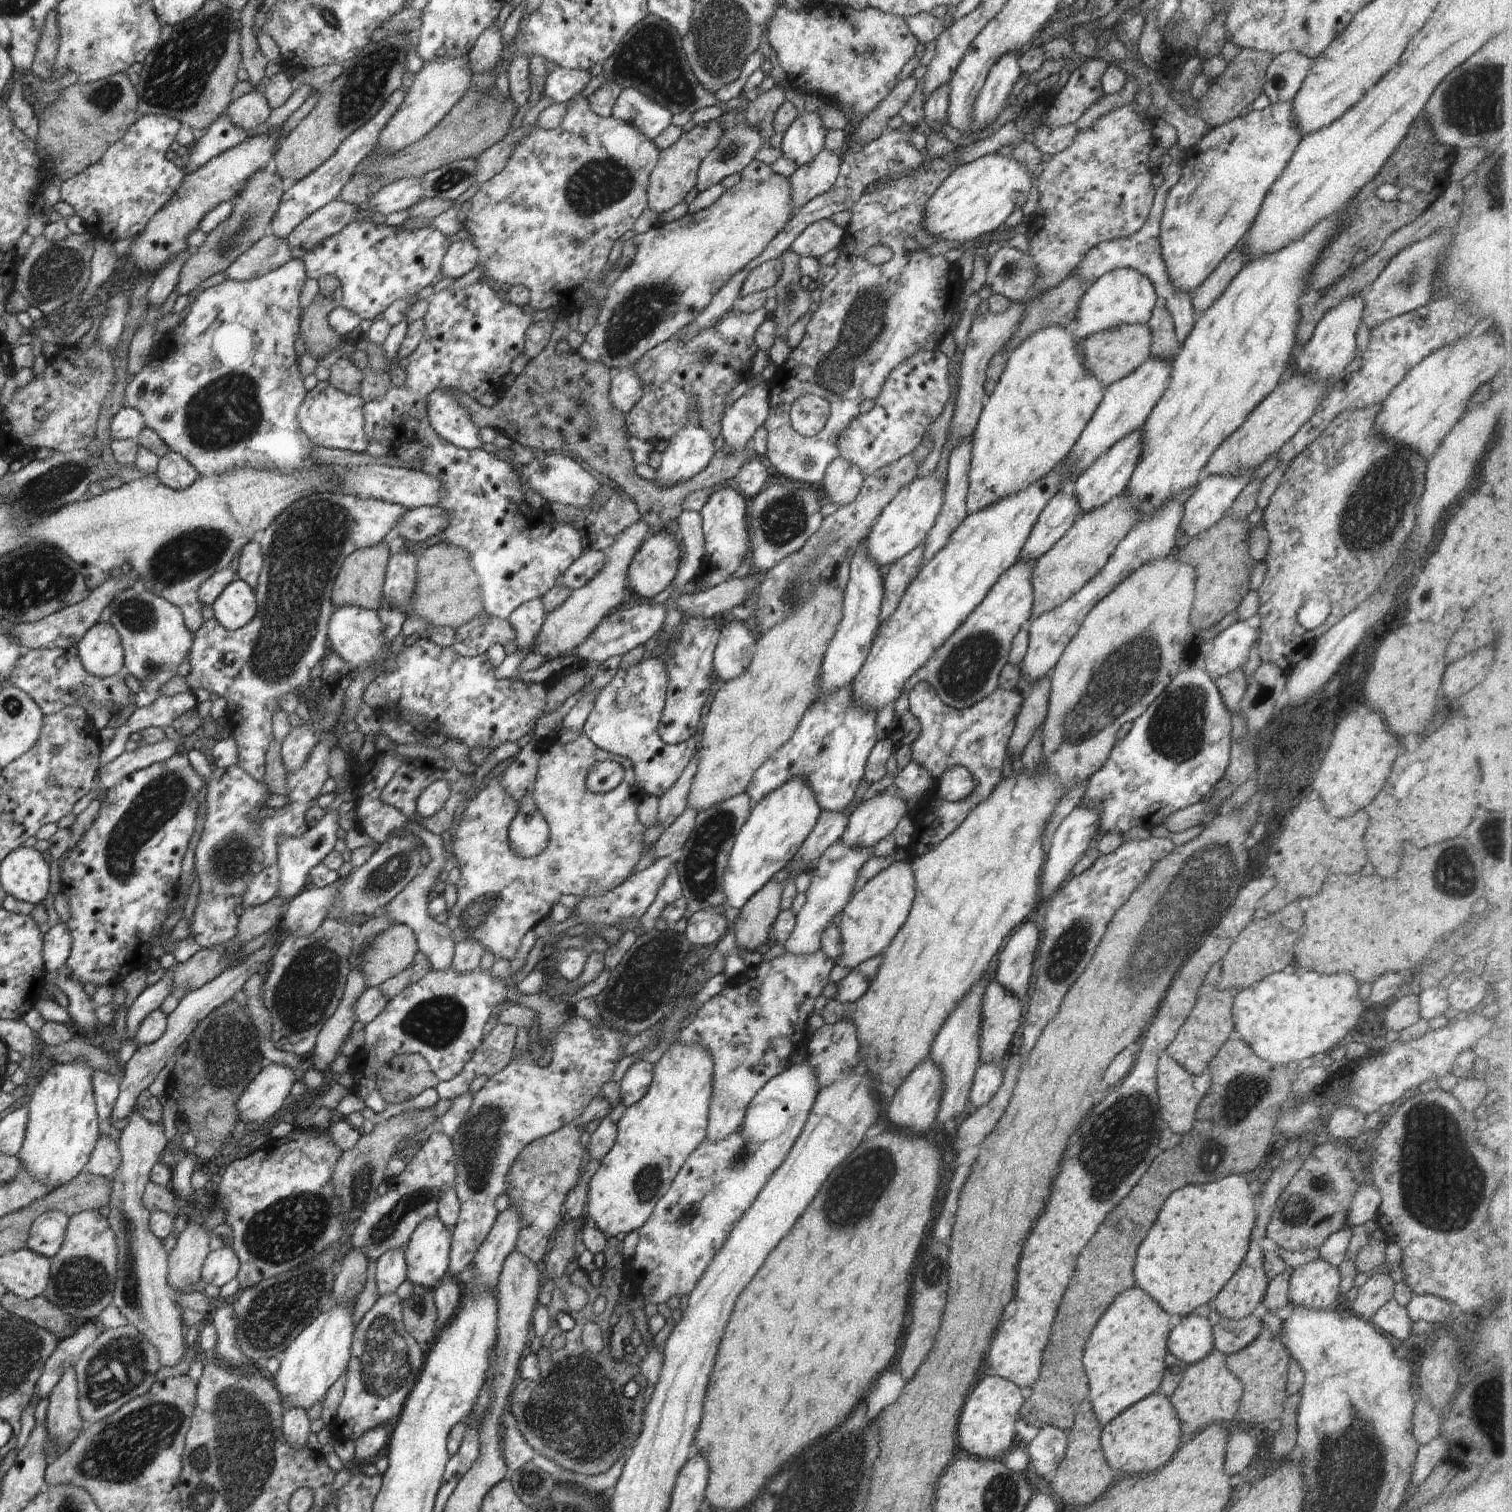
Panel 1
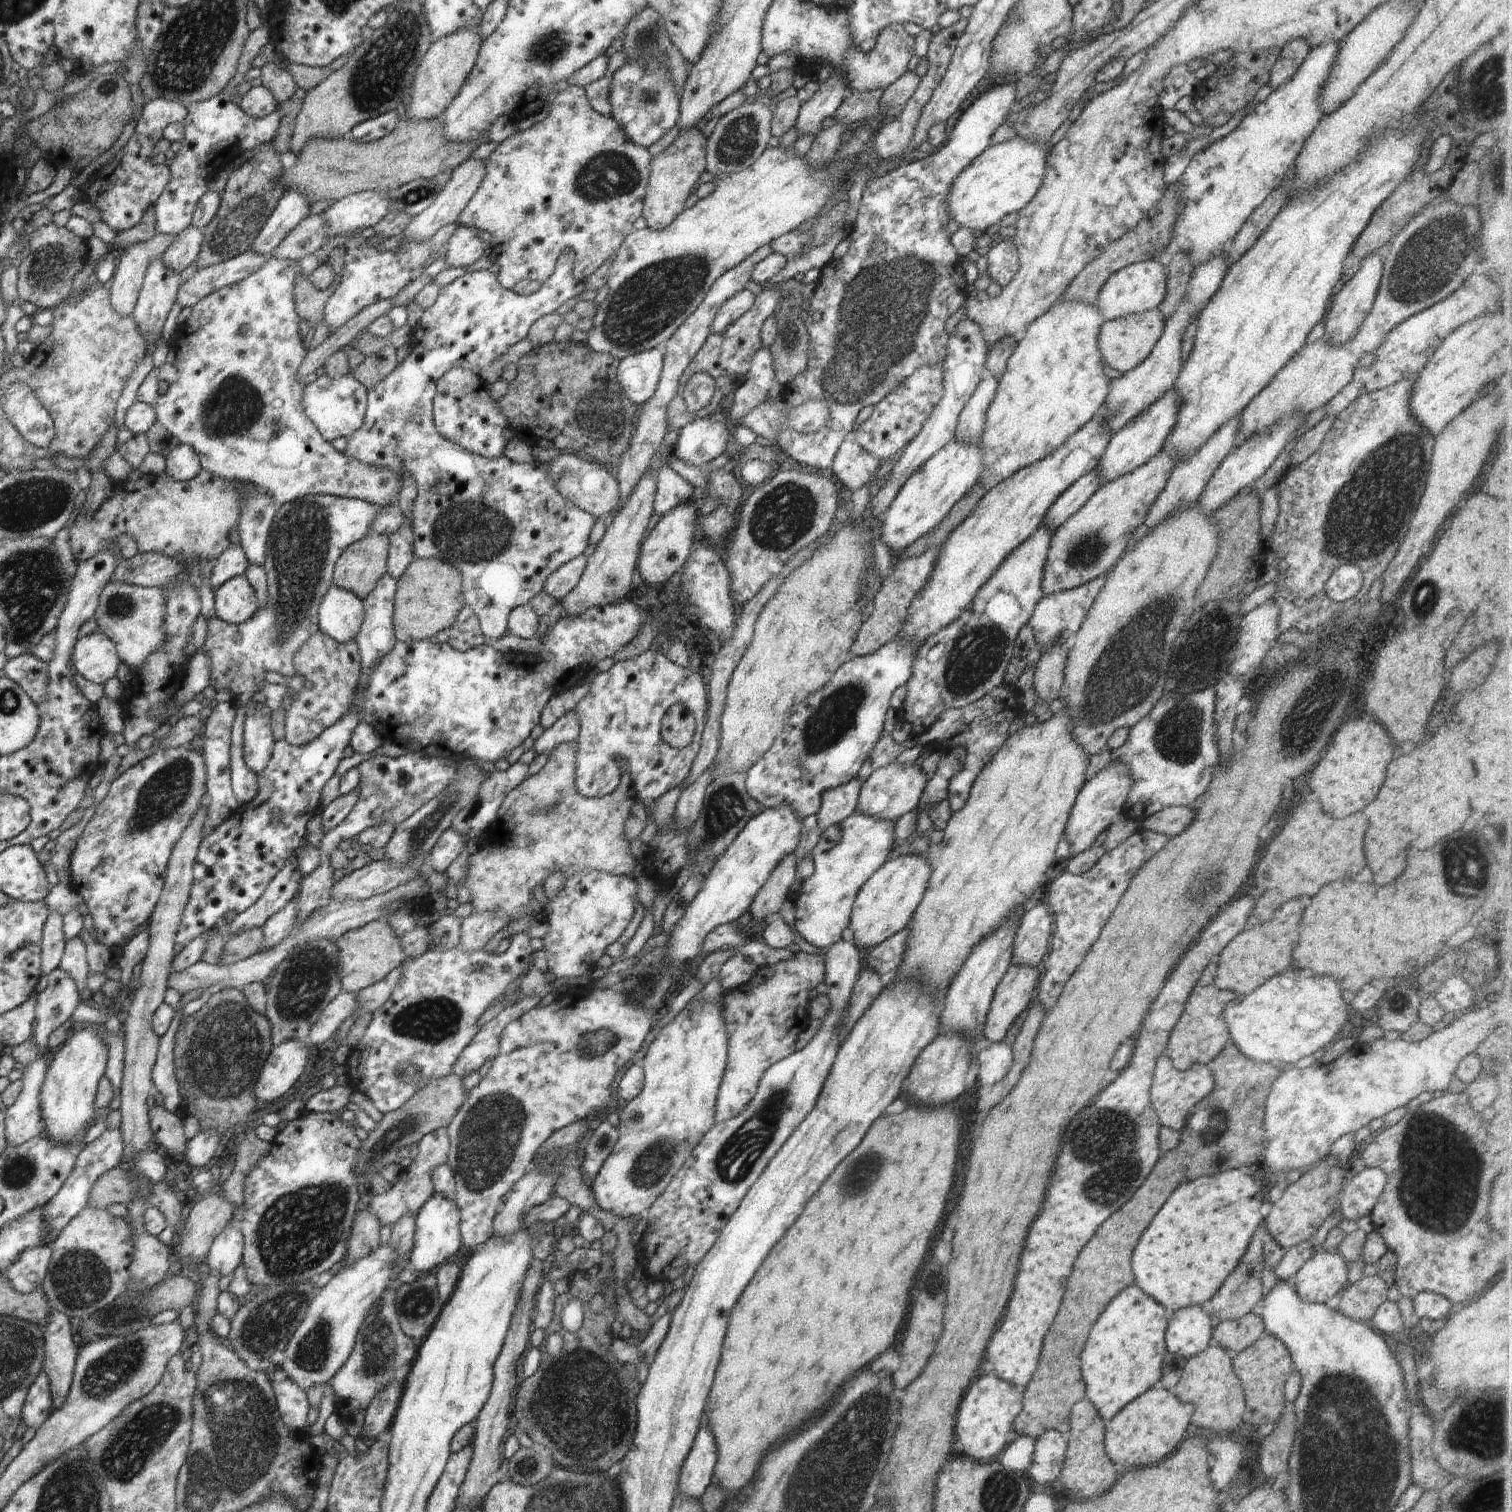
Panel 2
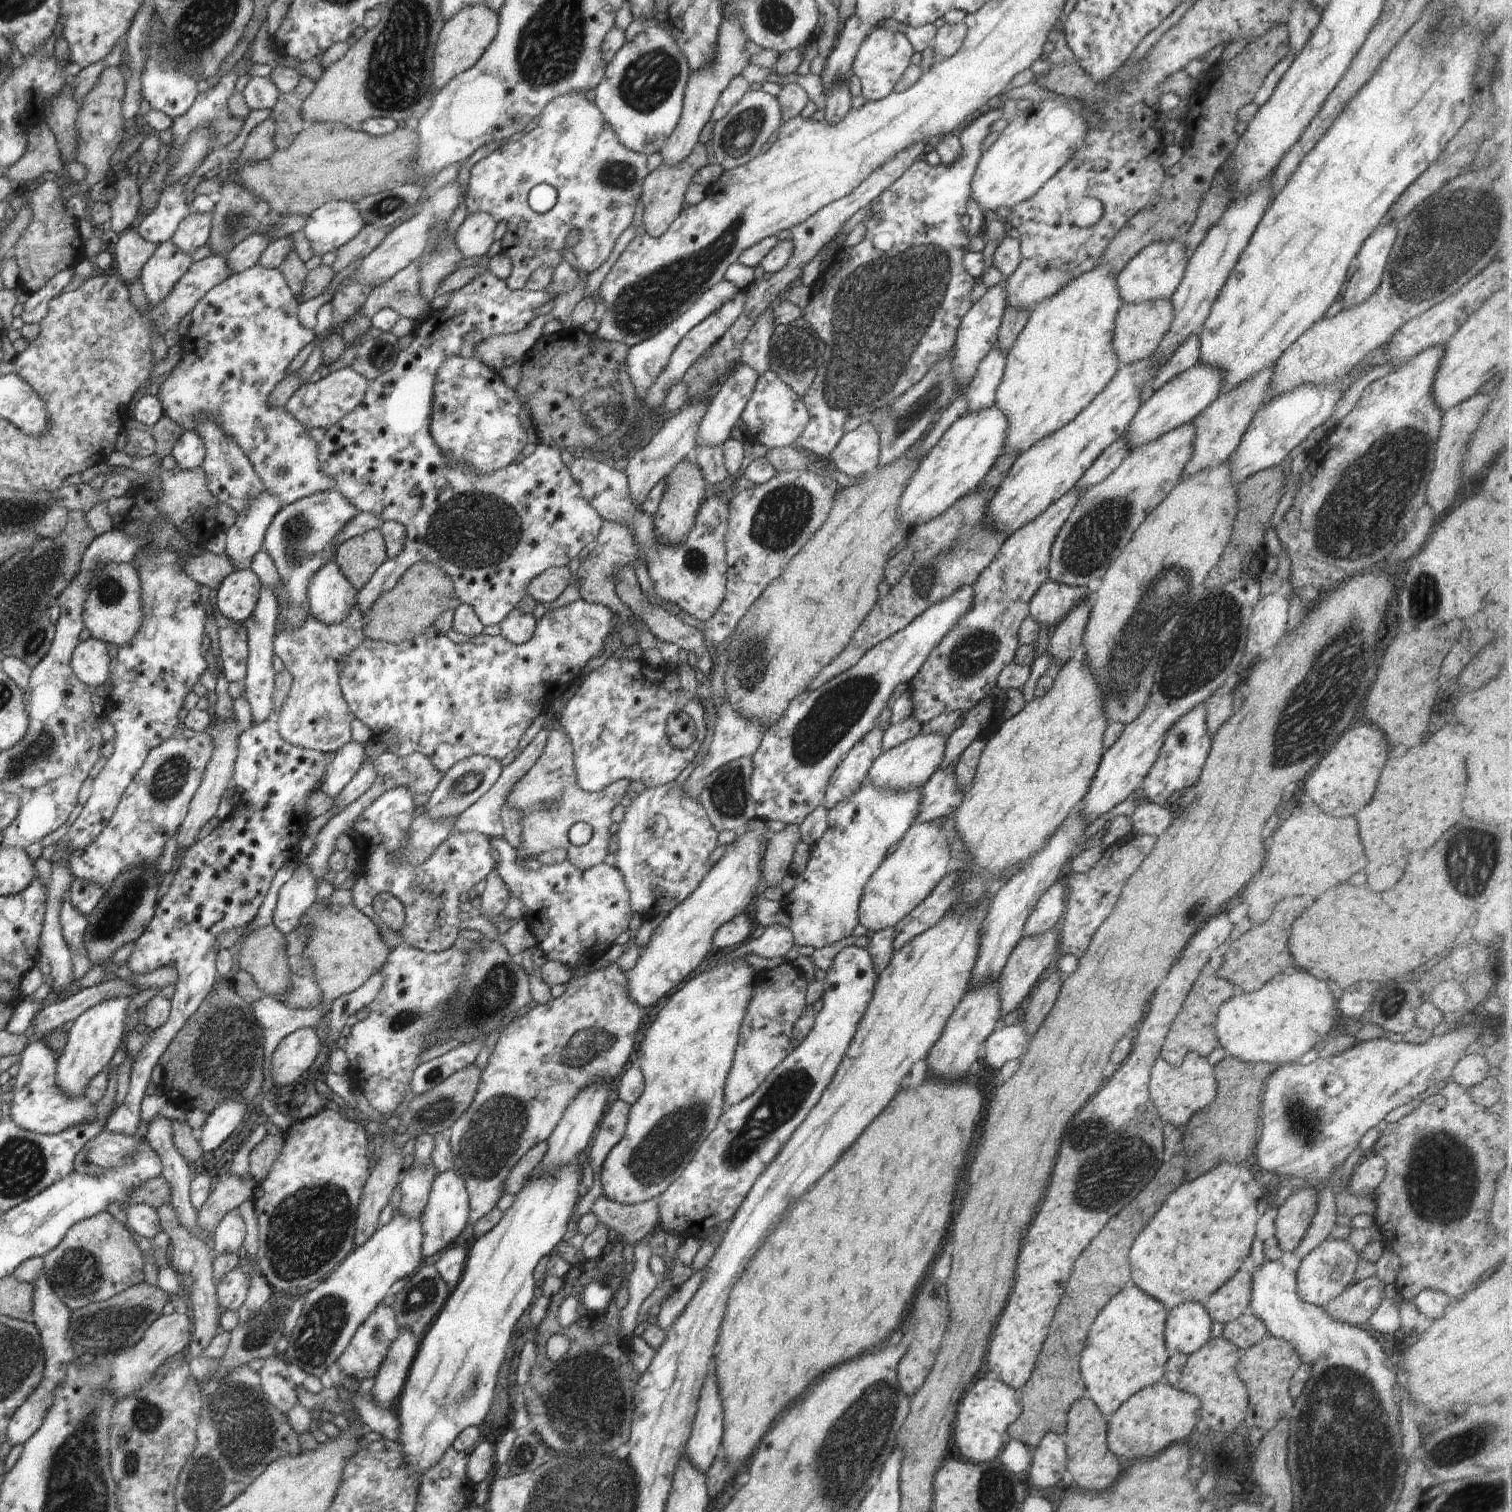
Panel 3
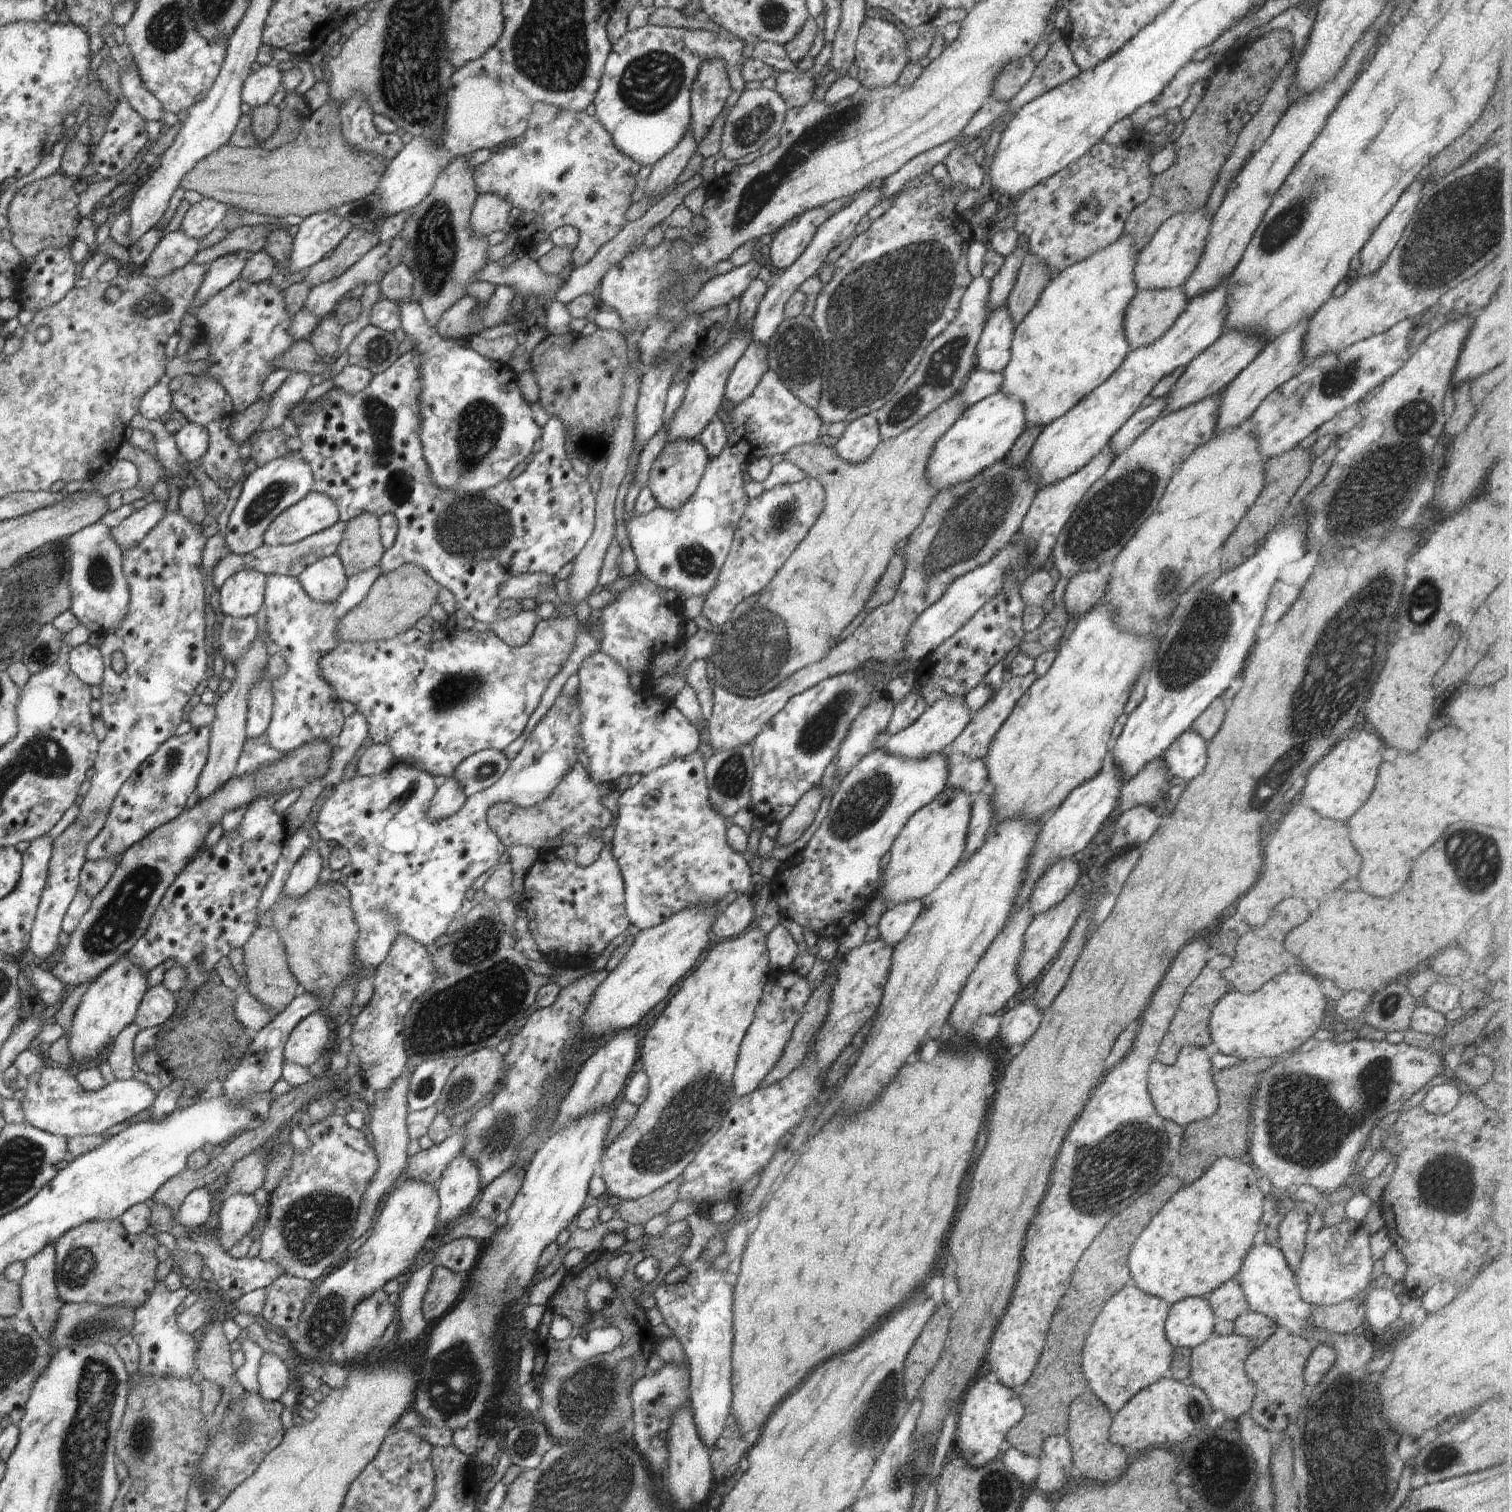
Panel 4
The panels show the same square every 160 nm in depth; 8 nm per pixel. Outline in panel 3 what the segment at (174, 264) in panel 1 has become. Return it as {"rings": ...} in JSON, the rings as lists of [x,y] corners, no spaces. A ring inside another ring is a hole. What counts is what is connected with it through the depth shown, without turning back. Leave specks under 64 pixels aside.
{"rings":[[[212,211],[202,214],[192,212],[179,222],[171,241],[186,254],[196,252],[210,238],[212,219]]]}

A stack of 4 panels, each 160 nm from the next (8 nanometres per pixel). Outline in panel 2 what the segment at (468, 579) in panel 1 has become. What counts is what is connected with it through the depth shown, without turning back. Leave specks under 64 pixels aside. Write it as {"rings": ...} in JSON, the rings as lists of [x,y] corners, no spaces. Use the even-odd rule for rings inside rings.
{"rings":[[[415,557],[397,580],[393,625],[398,641],[411,643],[422,639],[430,640],[431,636],[448,630],[460,611],[467,606],[462,581],[460,571],[450,563],[434,557]]]}

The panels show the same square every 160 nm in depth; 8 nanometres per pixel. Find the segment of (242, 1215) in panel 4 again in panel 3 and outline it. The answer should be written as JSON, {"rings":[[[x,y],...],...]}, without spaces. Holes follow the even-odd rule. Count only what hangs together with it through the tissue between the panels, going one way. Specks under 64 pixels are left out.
{"rings":[[[237,1210],[226,1214],[213,1230],[213,1250],[218,1254],[236,1253],[244,1244],[246,1224]]]}

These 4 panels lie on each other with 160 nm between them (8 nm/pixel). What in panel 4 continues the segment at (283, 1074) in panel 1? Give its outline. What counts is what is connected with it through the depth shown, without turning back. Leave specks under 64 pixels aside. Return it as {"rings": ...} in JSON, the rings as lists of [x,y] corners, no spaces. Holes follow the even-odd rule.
{"rings":[[[315,1011],[292,1030],[284,1048],[286,1062],[308,1068],[322,1056],[330,1038],[330,1028],[325,1015],[324,1011]]]}

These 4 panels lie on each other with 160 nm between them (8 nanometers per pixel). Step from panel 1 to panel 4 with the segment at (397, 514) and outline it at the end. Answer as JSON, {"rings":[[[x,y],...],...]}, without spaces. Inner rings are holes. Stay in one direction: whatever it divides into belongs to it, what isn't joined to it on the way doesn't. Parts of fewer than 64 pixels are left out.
{"rings":[[[313,491],[301,502],[278,514],[264,534],[264,545],[292,545],[332,528],[340,520],[336,502]]]}

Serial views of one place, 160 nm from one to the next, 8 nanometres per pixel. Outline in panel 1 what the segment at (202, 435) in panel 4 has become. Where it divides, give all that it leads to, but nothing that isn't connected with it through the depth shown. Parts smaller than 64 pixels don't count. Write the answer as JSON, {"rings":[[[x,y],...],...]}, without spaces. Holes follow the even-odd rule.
{"rings":[[[168,452],[159,459],[154,474],[163,485],[175,491],[188,488],[200,476],[194,466],[175,452]]]}

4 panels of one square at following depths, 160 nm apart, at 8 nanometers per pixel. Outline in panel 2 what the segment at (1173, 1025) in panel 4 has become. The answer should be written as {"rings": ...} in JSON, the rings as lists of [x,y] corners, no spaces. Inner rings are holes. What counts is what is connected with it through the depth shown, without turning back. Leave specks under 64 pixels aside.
{"rings":[[[1214,958],[1204,968],[1195,987],[1187,998],[1185,1009],[1178,1019],[1169,1036],[1168,1044],[1163,1055],[1170,1058],[1174,1068],[1179,1071],[1188,1070],[1192,1065],[1207,1065],[1222,1052],[1222,1049],[1230,1042],[1231,1036],[1223,1017],[1226,1004],[1237,997],[1237,992],[1230,989],[1218,989],[1215,986],[1215,976],[1218,965]]]}

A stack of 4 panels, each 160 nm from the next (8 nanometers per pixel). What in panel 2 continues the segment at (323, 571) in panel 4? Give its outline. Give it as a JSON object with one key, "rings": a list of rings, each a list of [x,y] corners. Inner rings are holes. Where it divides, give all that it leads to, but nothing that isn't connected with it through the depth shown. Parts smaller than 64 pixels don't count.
{"rings":[[[332,583],[323,596],[318,614],[320,630],[340,644],[355,642],[365,610],[362,599]]]}

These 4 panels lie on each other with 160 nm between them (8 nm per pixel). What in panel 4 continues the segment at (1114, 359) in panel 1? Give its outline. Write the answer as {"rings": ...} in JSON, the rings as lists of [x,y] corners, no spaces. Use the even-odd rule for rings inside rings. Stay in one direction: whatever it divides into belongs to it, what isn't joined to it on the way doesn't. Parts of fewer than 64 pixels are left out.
{"rings":[[[1184,286],[1163,290],[1138,291],[1126,308],[1124,316],[1124,333],[1128,344],[1130,344],[1129,348],[1136,350],[1136,348],[1150,346],[1152,342],[1162,338],[1172,328],[1176,318],[1187,309],[1188,302],[1188,296],[1184,294]]]}

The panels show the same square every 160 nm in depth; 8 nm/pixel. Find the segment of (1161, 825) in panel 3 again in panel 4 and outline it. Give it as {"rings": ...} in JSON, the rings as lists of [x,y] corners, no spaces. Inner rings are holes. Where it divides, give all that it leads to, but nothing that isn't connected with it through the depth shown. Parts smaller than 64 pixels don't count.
{"rings":[[[1137,805],[1122,812],[1117,822],[1113,840],[1103,847],[1122,844],[1143,844],[1156,832],[1161,813],[1150,806]]]}

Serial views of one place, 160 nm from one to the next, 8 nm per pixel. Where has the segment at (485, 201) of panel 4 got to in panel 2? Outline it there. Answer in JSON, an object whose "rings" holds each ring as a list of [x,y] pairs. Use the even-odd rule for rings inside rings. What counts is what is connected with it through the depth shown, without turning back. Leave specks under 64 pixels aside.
{"rings":[[[460,225],[455,230],[452,238],[447,242],[448,252],[445,256],[447,268],[470,266],[484,254],[482,249],[484,241],[479,237],[479,234],[479,230],[476,234],[473,228],[465,225]]]}

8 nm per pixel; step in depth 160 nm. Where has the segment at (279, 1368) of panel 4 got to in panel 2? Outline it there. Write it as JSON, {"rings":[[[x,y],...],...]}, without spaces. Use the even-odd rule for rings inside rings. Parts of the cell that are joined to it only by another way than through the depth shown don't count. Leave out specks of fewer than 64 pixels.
{"rings":[[[285,1379],[282,1382],[275,1382],[271,1380],[273,1391],[275,1394],[275,1399],[280,1411],[280,1416],[286,1425],[286,1428],[291,1433],[301,1432],[305,1430],[305,1427],[309,1425],[307,1421],[307,1416],[310,1410],[309,1402],[307,1399],[307,1394],[290,1379]]]}

